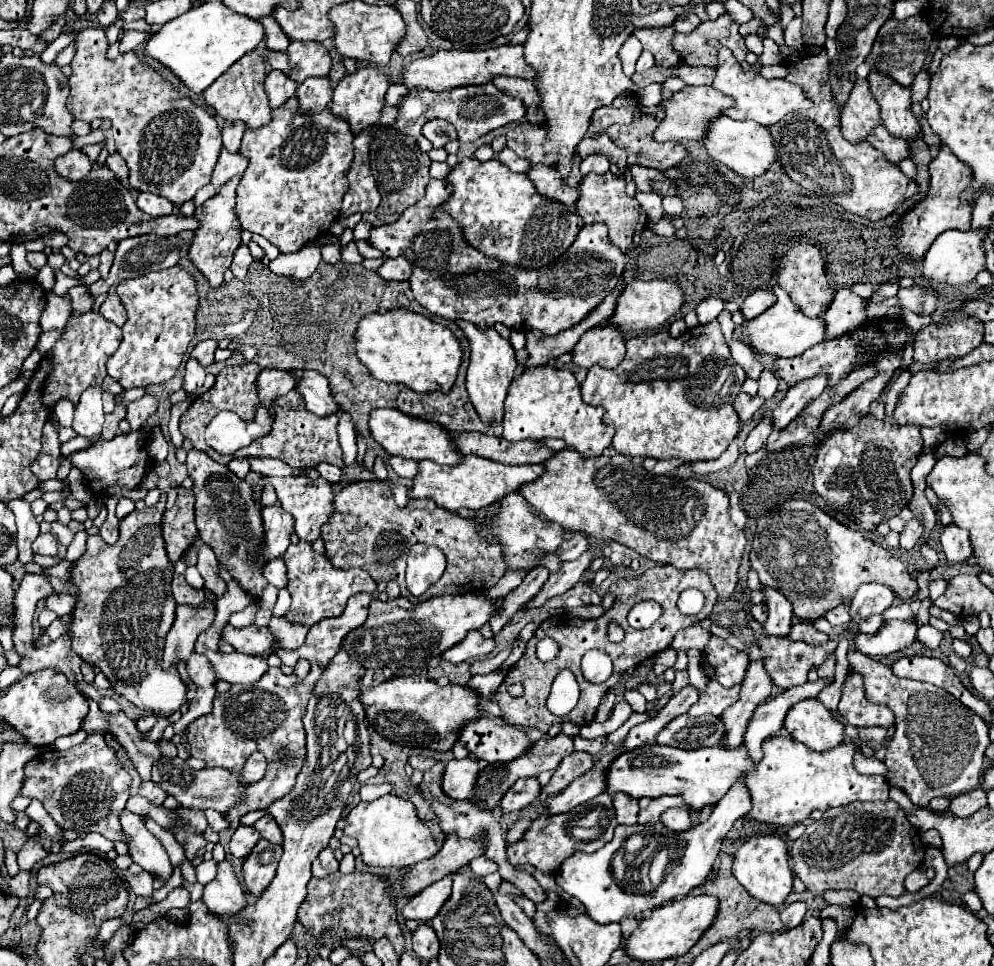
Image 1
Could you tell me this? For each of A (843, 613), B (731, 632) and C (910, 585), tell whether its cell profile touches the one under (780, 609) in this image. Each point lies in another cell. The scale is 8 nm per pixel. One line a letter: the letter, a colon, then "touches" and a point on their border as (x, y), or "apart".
A: apart
B: touches (772, 634)
C: touches (783, 594)

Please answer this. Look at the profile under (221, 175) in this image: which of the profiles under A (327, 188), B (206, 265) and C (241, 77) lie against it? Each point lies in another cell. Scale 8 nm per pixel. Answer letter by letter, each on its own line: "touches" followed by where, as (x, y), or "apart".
A: touches (247, 162)
B: touches (228, 181)
C: apart

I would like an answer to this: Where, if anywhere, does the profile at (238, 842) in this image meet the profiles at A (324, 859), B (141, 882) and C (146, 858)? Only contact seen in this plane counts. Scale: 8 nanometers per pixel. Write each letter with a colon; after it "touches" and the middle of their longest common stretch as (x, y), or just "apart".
A: apart
B: apart
C: apart

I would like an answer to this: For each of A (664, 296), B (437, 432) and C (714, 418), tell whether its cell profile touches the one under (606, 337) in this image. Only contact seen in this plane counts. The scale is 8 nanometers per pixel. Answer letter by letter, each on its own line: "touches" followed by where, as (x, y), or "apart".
A: touches (616, 327)
B: apart
C: touches (617, 365)

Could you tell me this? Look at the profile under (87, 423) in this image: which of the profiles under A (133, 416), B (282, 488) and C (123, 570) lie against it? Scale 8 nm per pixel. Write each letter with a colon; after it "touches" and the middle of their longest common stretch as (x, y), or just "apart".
A: apart
B: apart
C: apart

